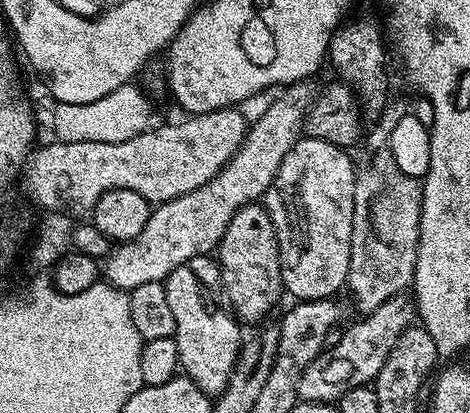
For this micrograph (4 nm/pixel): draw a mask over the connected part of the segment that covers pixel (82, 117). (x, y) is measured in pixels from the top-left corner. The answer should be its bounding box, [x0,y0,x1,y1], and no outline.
[52,82,152,143]

